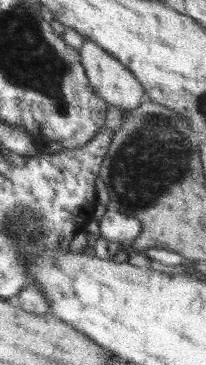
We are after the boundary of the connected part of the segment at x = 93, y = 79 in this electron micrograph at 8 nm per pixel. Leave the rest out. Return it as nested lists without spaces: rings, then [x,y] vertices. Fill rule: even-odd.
[[[84,40],[82,48],[78,52],[93,93],[100,100],[104,100],[104,103],[108,106],[120,106],[124,110],[123,118],[128,111],[140,106],[146,100],[144,88],[133,75],[133,72],[124,67],[124,64],[121,64],[115,57],[108,54],[108,52],[102,50],[98,44],[90,40]]]

